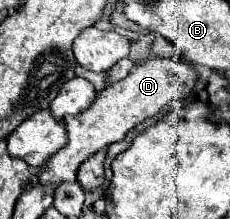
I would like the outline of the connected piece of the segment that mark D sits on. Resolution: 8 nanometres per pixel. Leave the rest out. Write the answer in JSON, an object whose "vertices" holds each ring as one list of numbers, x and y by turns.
{"vertices":[[180,56,152,58,142,62,140,66,134,66,124,80,112,82,108,88,104,88,82,114,66,118,70,142,62,150,52,154,48,162,38,170,40,184,58,186,62,182,76,182,76,172,86,158,90,158,102,148,108,148,114,142,120,142,132,128,156,116,174,98,190,94,192,88,194,88,194,72,186,66,186,62]]}

